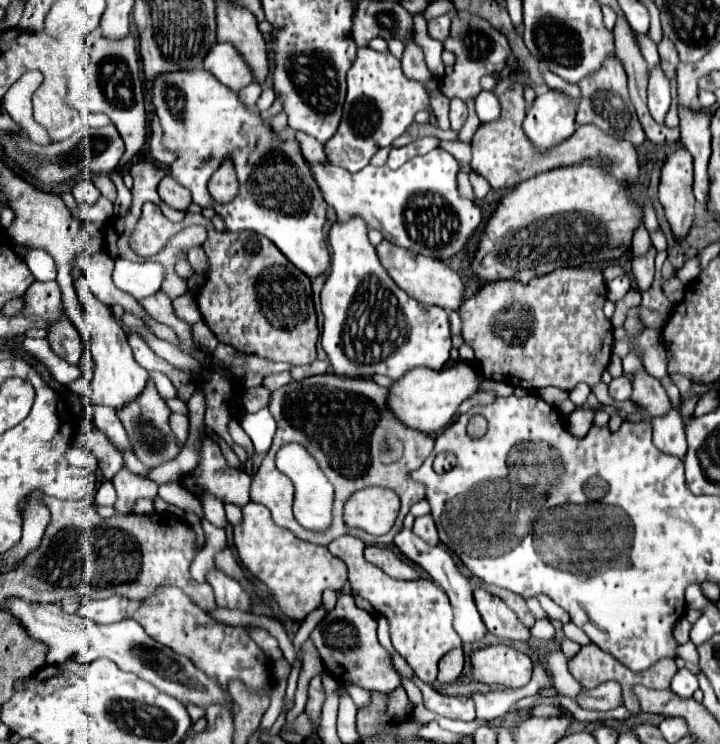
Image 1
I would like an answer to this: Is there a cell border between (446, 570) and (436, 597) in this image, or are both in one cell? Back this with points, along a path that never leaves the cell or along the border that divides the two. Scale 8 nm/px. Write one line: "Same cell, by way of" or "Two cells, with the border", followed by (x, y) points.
Two cells, with the border (426, 575), (435, 583), (438, 583), (448, 595), (453, 610), (453, 627), (462, 639), (463, 645)

